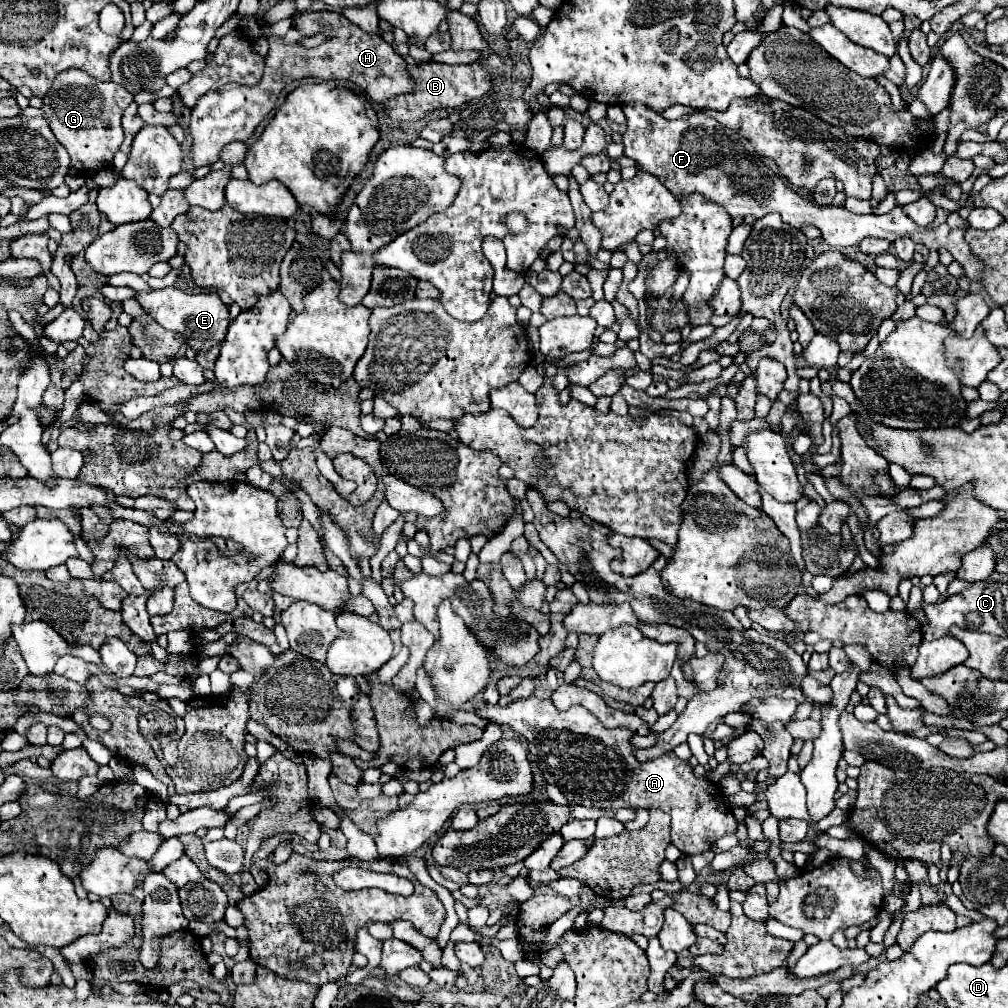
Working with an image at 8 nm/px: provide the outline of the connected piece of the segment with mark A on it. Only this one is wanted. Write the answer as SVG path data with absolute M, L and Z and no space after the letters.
M517 699L509 703L507 707L501 705L485 705L483 701L475 707L477 715L481 719L509 725L513 731L521 735L521 739L527 743L531 759L537 763L541 775L549 785L555 785L569 801L571 805L583 805L583 807L611 807L611 809L663 809L671 815L671 843L683 853L683 855L699 855L711 845L727 835L735 833L737 819L733 817L731 809L727 811L725 797L719 789L719 785L713 785L709 779L697 779L693 775L693 767L687 761L681 761L675 753L665 753L663 757L657 757L647 763L639 763L633 755L635 747L629 743L631 731L625 727L617 729L605 729L595 715L591 715L583 707L569 707L567 711L559 711L553 707L551 699Z

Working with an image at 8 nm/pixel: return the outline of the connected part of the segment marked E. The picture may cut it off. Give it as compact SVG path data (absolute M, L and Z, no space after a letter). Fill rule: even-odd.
M167 287L167 289L159 289L159 291L151 291L151 293L137 293L137 301L141 303L141 307L167 331L179 333L185 339L193 339L193 349L199 353L205 349L211 349L213 345L221 345L225 341L225 333L229 327L229 307L219 299L217 293L199 293L199 295L191 295L185 293L181 289L175 287Z

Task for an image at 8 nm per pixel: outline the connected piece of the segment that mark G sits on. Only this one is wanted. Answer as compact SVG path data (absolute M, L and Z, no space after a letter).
M69 69L55 77L49 93L43 97L41 109L53 135L67 149L71 165L79 171L97 171L113 165L113 155L123 141L121 115L131 101L133 95L121 85L115 85L113 81L93 81L89 73Z

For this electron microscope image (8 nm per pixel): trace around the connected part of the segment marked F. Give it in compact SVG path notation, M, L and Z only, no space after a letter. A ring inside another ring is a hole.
M627 103L622 105L622 110L627 120L627 131L623 135L625 157L637 161L645 171L665 181L667 189L677 197L701 193L707 199L725 207L731 217L755 215L757 219L761 219L765 215L777 213L785 223L793 227L811 223L821 229L823 239L831 247L851 247L865 237L877 237L887 241L909 237L915 243L927 247L929 251L947 249L955 257L955 261L959 261L971 281L979 283L983 279L981 263L977 261L977 257L973 257L969 245L965 245L965 229L951 229L947 223L933 229L919 227L901 211L899 205L885 215L853 215L845 207L825 207L811 203L791 191L755 155L755 149L747 139L743 139L729 127L721 127L713 117L705 113L693 113L675 121L667 121L665 117L661 117L642 103Z

